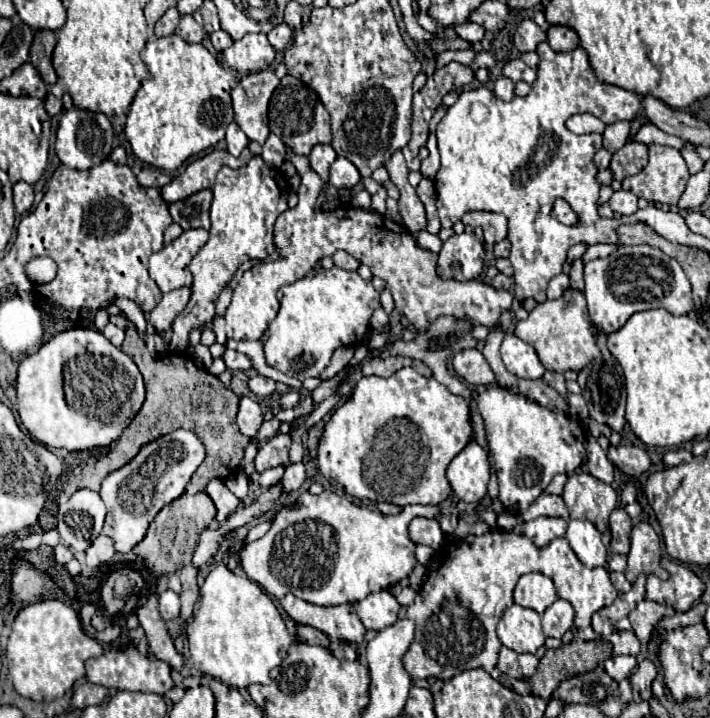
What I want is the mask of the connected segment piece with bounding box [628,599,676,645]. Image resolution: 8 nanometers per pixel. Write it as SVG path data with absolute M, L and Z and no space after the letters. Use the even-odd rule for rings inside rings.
M640 601L628 615L630 623L632 623L632 631L636 633L636 637L640 639L642 645L648 645L650 639L652 639L652 631L656 627L656 623L662 619L662 617L670 617L674 615L676 611L672 607L666 607L666 605L660 605L660 603L654 603L654 601Z

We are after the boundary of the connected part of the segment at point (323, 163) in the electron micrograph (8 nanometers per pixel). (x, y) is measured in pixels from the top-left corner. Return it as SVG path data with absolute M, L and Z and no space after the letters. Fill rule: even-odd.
M316 145L310 153L310 167L322 177L322 181L328 181L328 169L336 159L336 151L330 145Z

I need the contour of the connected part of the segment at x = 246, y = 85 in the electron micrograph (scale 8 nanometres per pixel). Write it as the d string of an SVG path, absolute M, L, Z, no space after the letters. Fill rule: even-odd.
M266 69L242 77L230 93L234 105L234 121L250 141L256 141L260 145L264 145L266 137L270 135L268 101L278 83L280 81L274 71Z

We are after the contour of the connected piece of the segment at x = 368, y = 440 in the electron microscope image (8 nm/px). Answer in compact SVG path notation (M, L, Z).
M402 367L390 377L362 377L352 397L334 411L318 443L318 469L332 483L352 497L388 501L394 505L440 505L452 493L446 479L450 461L470 443L472 423L468 403L450 393L434 377L422 377L412 367Z

